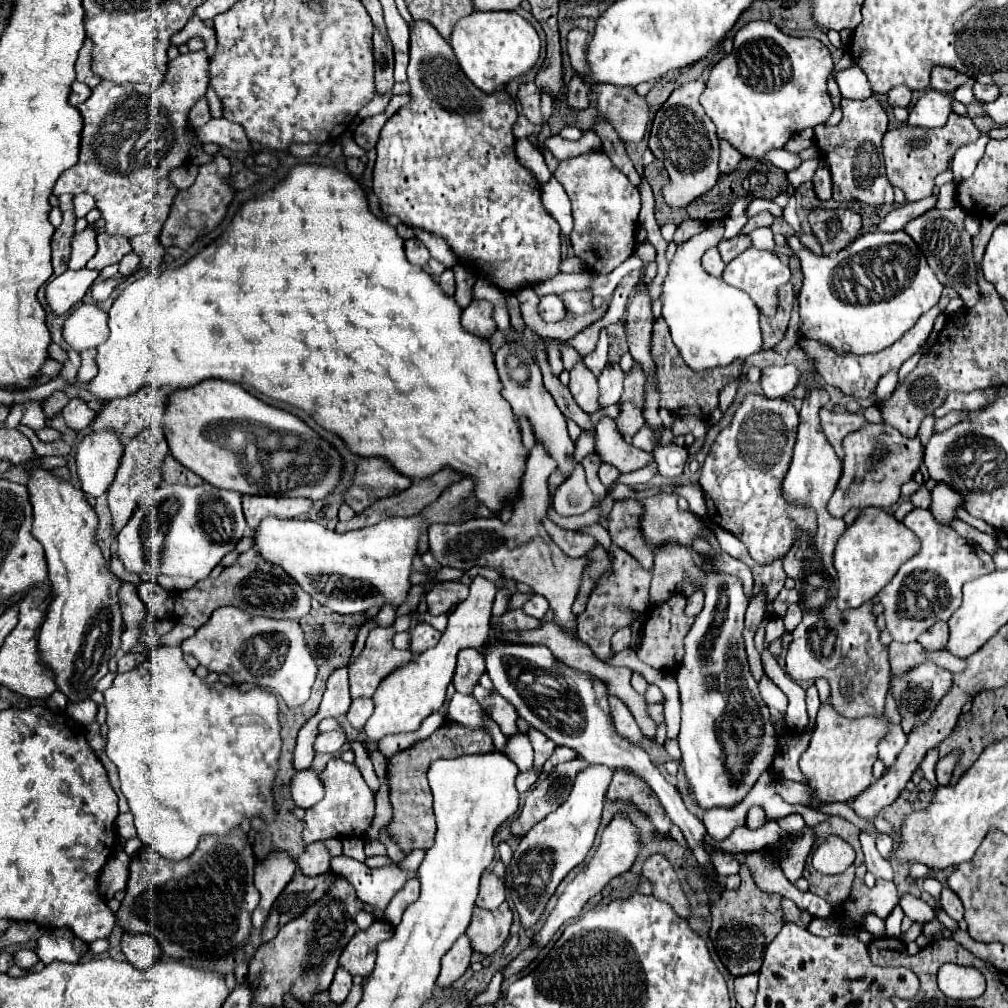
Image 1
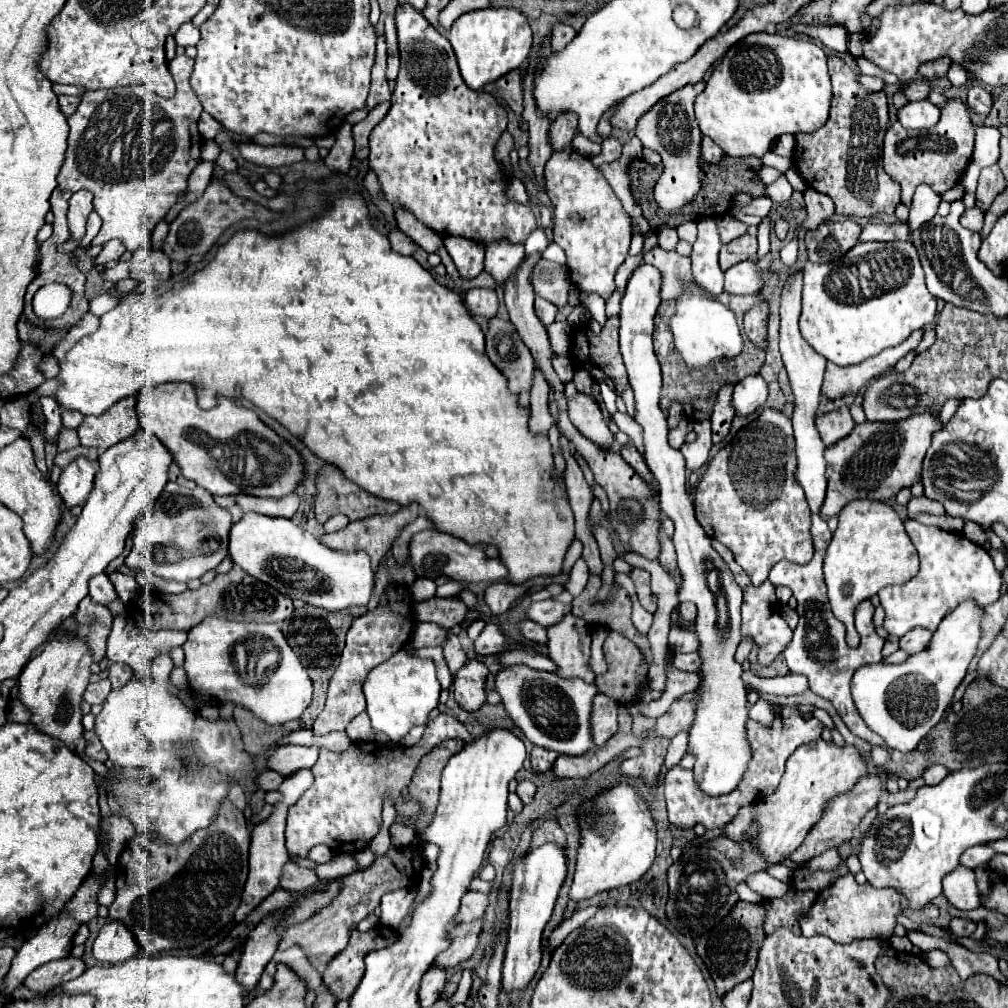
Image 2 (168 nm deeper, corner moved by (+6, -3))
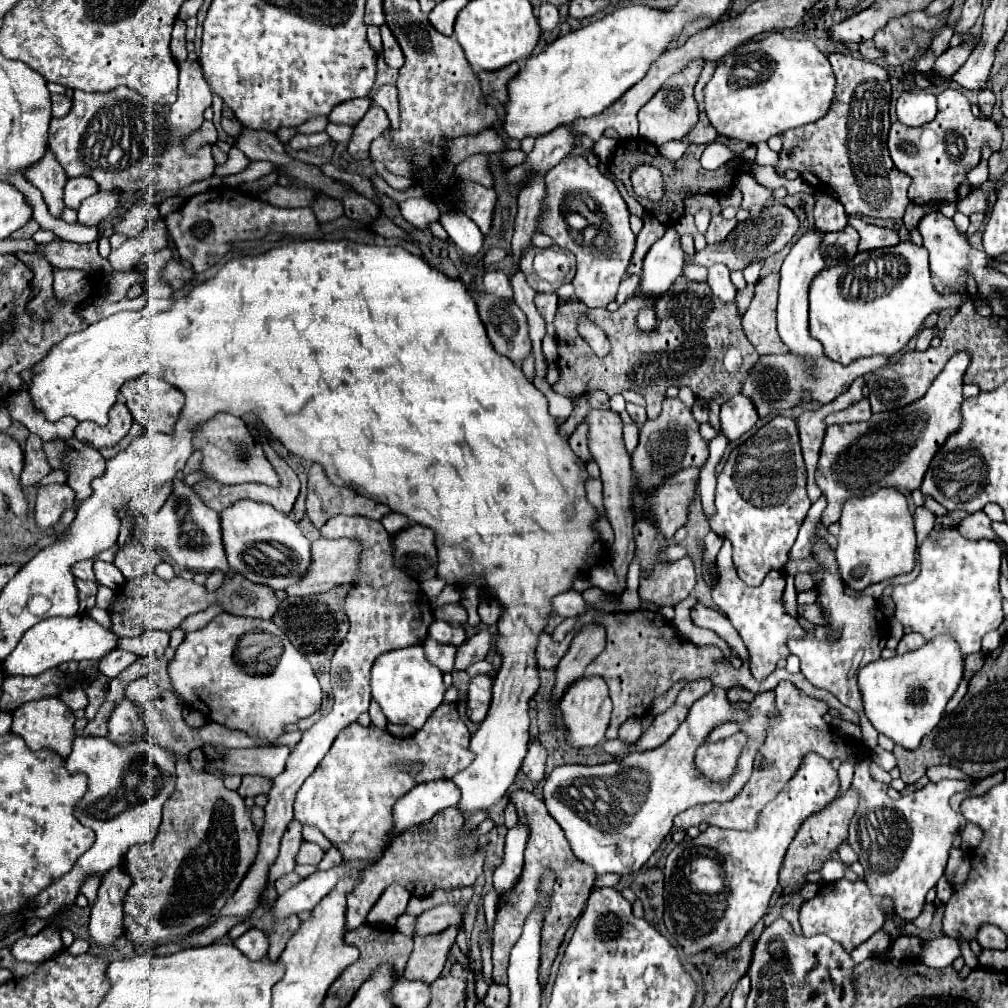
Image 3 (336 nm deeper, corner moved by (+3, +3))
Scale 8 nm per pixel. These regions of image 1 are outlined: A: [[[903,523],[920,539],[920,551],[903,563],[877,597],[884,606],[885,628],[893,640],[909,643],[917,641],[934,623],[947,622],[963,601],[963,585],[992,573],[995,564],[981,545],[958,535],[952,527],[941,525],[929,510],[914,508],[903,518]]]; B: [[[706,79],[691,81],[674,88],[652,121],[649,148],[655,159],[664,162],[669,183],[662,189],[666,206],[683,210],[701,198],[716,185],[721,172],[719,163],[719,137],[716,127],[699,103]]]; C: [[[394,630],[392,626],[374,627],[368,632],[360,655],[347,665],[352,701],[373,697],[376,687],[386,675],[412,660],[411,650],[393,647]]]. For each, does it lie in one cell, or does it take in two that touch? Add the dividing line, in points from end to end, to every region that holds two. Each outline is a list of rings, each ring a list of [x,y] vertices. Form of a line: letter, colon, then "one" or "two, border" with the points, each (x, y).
A: one
B: one
C: one

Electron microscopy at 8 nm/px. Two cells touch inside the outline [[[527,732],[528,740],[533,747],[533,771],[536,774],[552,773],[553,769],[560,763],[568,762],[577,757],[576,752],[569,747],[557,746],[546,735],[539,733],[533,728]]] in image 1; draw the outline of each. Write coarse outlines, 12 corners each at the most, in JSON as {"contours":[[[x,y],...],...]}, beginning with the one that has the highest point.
{"contours":[[[533,728],[527,732],[533,747],[533,771],[543,773],[543,765],[557,747]],[[557,746],[543,765],[546,775],[560,763],[577,757],[569,747]]]}

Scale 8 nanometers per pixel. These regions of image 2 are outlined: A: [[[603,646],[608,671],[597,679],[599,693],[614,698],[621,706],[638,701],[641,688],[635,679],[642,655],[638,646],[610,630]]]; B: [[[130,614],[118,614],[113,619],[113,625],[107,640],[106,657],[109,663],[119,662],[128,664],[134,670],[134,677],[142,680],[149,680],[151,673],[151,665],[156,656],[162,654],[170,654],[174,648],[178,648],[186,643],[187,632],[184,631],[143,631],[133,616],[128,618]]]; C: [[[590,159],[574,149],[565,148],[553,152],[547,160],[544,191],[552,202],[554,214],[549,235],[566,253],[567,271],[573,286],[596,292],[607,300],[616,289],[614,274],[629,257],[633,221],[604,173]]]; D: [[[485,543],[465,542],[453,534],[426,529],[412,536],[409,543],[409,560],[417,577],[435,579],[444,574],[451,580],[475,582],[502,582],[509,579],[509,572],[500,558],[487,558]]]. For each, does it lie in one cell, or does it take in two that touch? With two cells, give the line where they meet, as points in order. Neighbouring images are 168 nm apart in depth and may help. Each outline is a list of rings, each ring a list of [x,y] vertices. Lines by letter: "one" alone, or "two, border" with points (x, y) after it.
A: one
B: one
C: one
D: one

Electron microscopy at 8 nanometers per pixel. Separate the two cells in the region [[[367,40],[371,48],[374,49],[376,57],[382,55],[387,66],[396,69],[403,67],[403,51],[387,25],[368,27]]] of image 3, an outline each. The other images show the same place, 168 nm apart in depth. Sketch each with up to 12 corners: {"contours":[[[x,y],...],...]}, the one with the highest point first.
{"contours":[[[385,24],[380,26],[382,56],[390,68],[400,69],[404,55]],[[368,27],[367,40],[376,57],[382,55],[380,27]]]}

